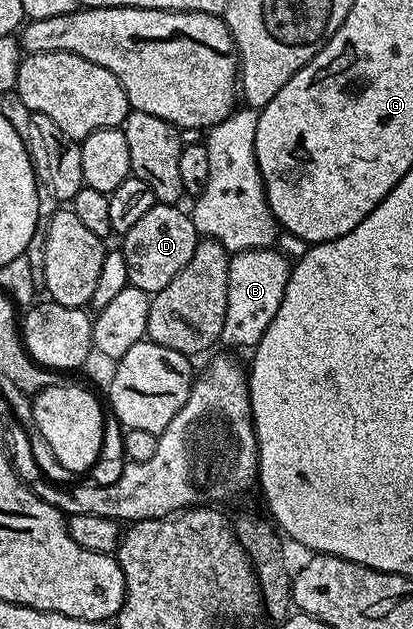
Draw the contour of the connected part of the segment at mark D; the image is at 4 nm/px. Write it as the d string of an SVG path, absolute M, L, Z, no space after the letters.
M156 203L149 213L145 213L145 217L137 220L137 225L133 225L129 233L121 237L128 284L141 289L146 295L152 296L165 289L165 285L169 285L169 281L173 281L173 277L189 265L189 257L193 257L199 244L201 236L195 230L190 214L181 208L179 205Z

